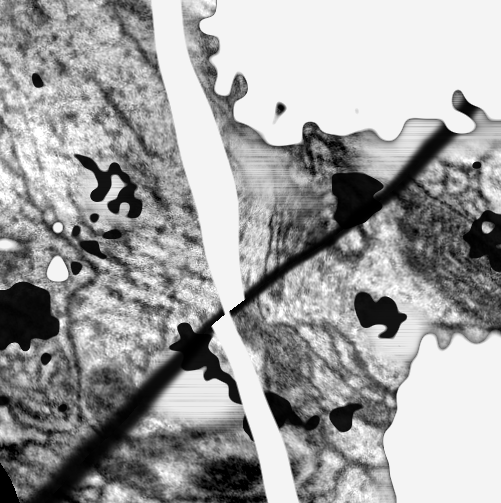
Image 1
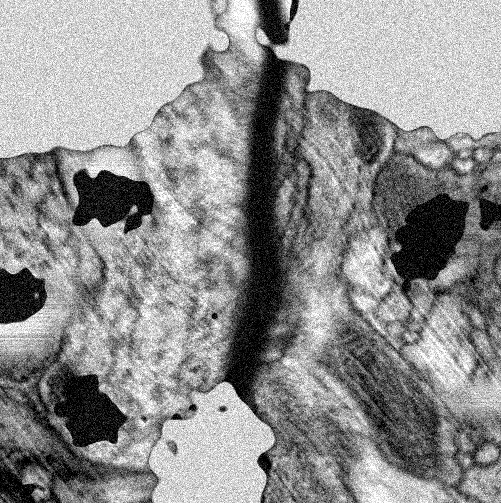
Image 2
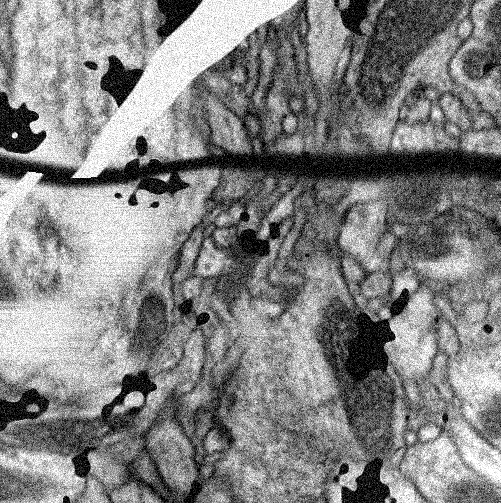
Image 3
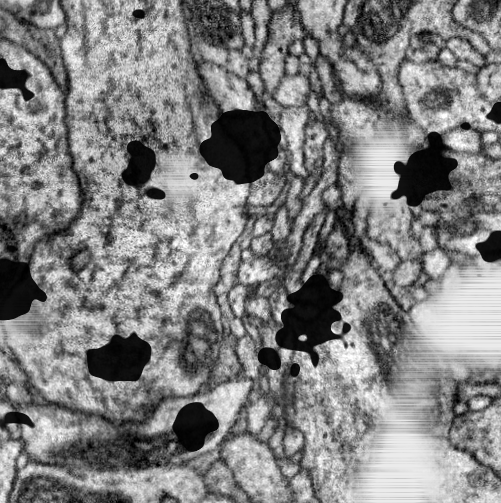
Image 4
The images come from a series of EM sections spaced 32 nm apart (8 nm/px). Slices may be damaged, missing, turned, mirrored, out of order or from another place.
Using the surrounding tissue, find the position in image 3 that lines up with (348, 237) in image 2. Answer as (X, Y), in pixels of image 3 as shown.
(349, 207)

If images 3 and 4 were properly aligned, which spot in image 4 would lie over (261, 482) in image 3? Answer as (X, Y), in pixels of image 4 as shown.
(328, 465)

